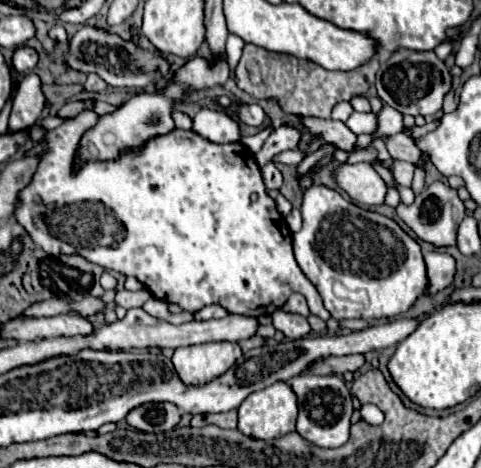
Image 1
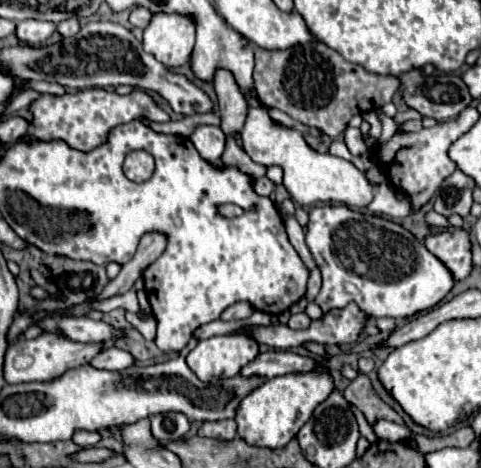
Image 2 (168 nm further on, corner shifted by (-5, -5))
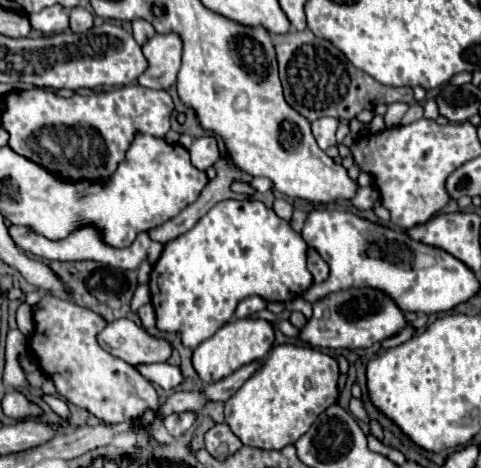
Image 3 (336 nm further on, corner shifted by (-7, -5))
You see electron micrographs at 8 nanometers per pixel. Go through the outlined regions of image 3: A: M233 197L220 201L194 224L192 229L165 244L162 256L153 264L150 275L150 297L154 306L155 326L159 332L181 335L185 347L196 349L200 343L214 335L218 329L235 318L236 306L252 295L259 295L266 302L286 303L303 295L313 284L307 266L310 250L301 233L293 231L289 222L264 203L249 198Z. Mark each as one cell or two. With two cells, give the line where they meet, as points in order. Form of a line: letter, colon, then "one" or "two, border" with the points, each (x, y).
A: one

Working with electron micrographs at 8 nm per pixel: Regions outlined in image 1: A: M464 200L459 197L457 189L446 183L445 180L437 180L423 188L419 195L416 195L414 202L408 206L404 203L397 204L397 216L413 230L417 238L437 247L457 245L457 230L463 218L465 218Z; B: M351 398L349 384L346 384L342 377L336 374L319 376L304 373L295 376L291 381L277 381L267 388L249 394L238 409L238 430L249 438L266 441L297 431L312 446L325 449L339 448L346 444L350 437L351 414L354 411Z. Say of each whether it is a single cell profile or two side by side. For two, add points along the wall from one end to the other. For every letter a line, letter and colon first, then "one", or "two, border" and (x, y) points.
A: one
B: two, border (290, 381), (289, 385), (297, 399), (296, 430)

